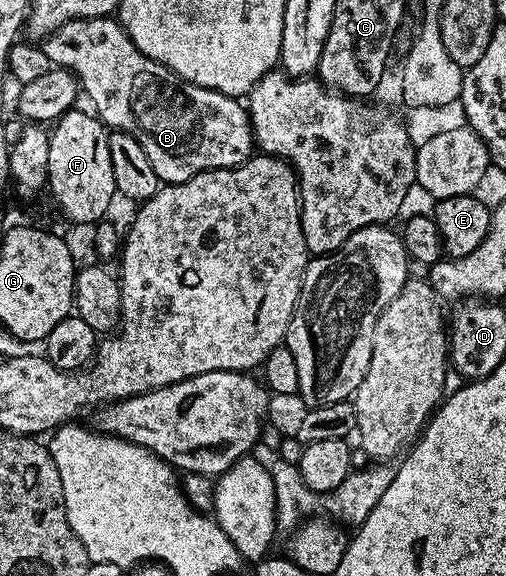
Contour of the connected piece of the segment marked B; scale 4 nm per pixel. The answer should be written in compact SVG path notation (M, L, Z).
M96 16L90 20L67 22L44 37L43 49L50 65L67 68L77 77L80 91L89 95L92 111L106 128L131 134L135 142L143 146L158 181L182 184L195 174L216 168L233 168L254 155L249 109L240 99L187 82L167 66L147 58L147 54L140 52L135 42L131 42L125 27L116 19Z

